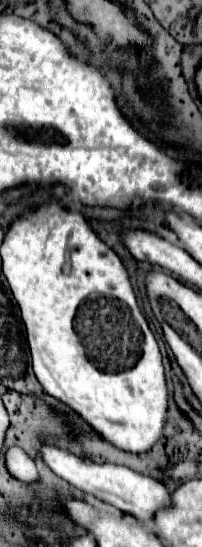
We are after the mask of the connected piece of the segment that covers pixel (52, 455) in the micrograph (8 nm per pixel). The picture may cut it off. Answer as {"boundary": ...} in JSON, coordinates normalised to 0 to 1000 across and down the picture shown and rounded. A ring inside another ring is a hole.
{"boundary":[[[208,815],[198,823],[208,841],[248,852],[248,859],[317,874],[337,885],[356,885],[366,892],[604,932],[634,936],[653,943],[673,943],[693,954],[752,954],[762,940],[802,929],[832,929],[842,918],[842,899],[822,892],[822,885],[802,885],[792,878],[752,874],[752,870],[713,870],[683,867],[624,852],[574,852],[574,848],[475,848],[475,845],[426,845],[396,834],[277,819],[277,815]]]}

